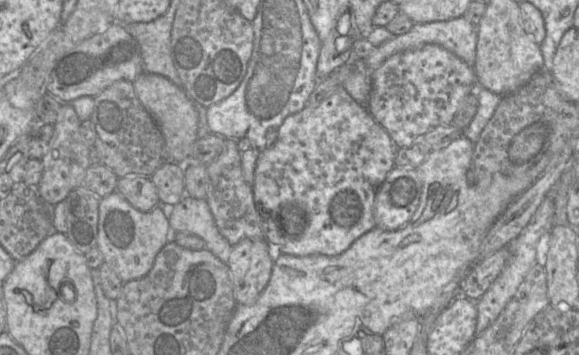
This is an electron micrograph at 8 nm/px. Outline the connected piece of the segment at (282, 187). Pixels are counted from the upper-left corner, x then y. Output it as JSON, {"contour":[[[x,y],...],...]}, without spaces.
{"contour":[[[339,87],[325,100],[316,106],[306,106],[301,111],[285,118],[278,128],[278,136],[274,144],[260,149],[255,169],[253,194],[255,206],[261,216],[264,237],[275,253],[294,256],[326,255],[335,256],[344,252],[361,235],[376,227],[374,219],[374,203],[376,194],[387,174],[395,167],[395,156],[398,147],[386,130],[379,125],[366,106],[355,101],[343,87]]]}

